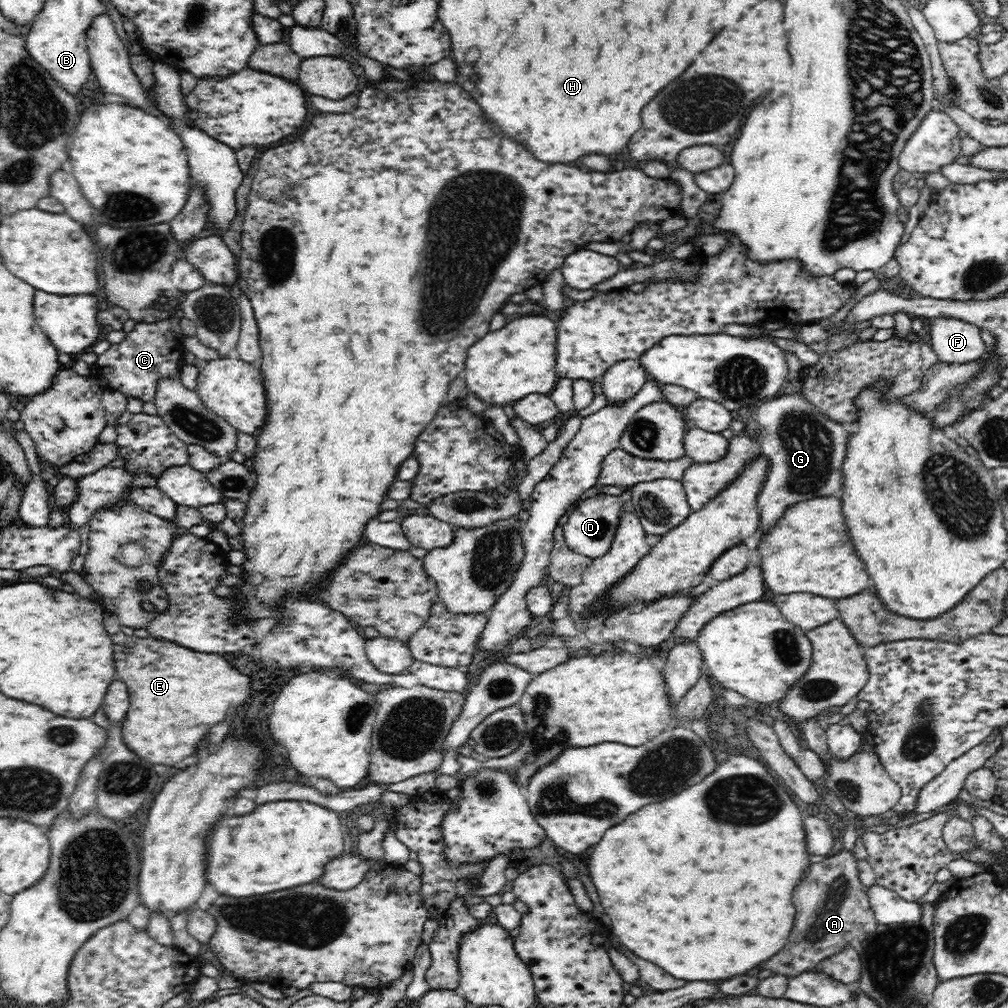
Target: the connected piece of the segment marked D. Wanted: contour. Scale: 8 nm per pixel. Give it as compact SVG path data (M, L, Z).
M629 488L623 489L624 492L620 496L612 496L599 491L580 500L580 504L572 510L562 524L563 534L570 550L592 560L608 554L616 536L616 530L622 522L622 511L630 502Z

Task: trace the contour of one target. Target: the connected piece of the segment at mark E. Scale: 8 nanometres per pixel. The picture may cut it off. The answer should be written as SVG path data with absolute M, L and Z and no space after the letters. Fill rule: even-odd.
M104 612L103 623L112 640L116 674L130 692L130 710L122 724L124 742L140 758L164 766L182 762L208 740L212 726L230 716L230 708L248 700L250 678L234 670L226 658L186 650L153 636L136 637L110 612Z

